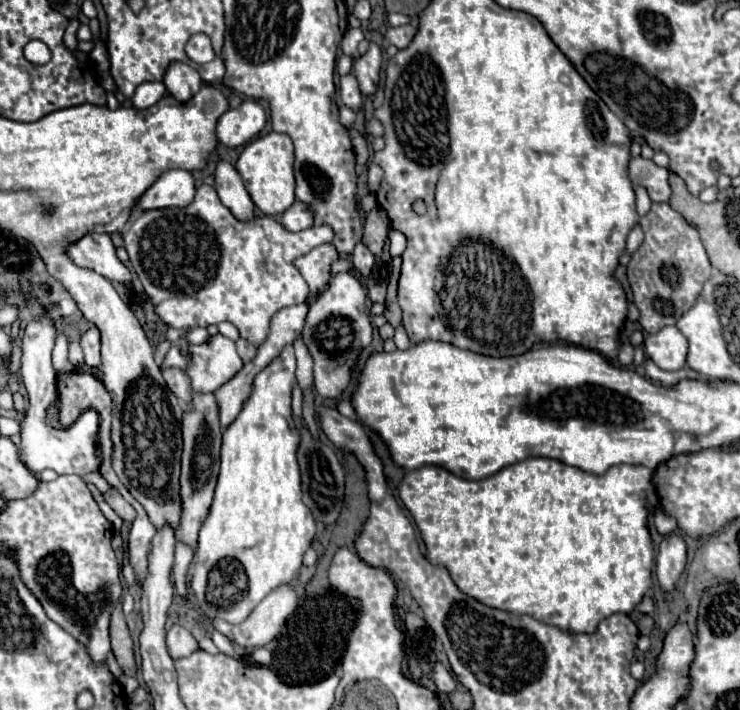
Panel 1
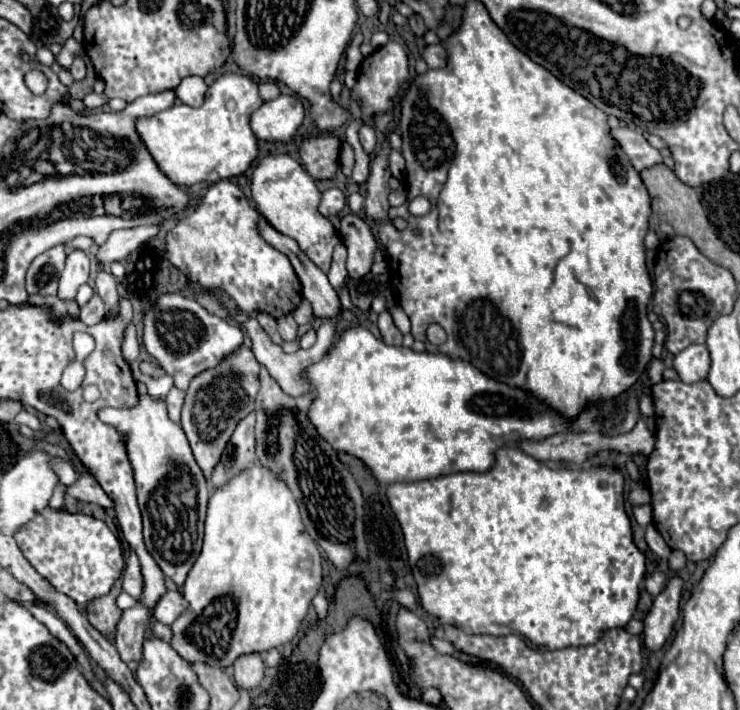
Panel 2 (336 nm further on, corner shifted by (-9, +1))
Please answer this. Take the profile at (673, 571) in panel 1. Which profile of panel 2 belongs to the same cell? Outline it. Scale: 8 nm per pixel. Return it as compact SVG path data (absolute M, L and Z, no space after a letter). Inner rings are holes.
M672 576L666 582L666 588L654 598L654 606L644 620L644 644L648 650L658 650L670 636L674 622L680 614L680 594L684 580L680 576Z

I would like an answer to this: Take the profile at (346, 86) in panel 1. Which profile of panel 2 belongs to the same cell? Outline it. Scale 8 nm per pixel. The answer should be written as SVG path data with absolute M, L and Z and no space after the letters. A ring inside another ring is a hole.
M364 124L364 126L360 128L358 136L360 136L360 142L362 142L364 150L370 154L370 152L374 150L374 146L376 146L376 134L374 134L374 130L372 130L368 124Z

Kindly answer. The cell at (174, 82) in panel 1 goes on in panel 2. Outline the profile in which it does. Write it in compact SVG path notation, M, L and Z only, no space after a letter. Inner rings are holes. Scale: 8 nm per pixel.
M186 76L178 84L178 88L174 92L176 92L176 96L184 104L188 104L188 106L200 106L204 102L206 90L208 90L208 86L206 86L204 78L200 78L200 76Z

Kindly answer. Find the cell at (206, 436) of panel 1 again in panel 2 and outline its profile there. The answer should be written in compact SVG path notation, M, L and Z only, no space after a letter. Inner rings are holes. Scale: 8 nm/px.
M242 346L236 354L224 358L216 368L198 374L186 392L186 402L182 408L182 430L192 446L194 458L202 468L204 476L212 476L212 468L220 462L220 456L236 428L236 424L254 410L254 396L260 388L258 368L254 354Z

